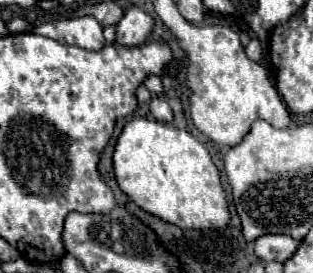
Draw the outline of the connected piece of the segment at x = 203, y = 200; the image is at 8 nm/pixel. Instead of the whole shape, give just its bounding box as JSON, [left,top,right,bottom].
[113,117,231,229]

